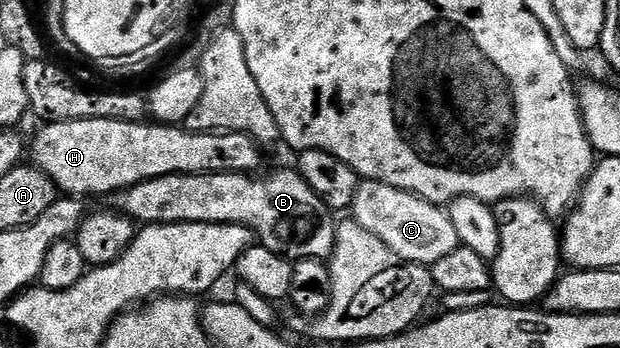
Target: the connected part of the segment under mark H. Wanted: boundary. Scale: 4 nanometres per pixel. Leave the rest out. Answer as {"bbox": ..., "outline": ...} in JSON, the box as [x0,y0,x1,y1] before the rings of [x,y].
{"bbox":[28,119,263,197],"outline":[[[77,119],[63,123],[46,123],[31,143],[29,140],[28,159],[33,166],[41,169],[66,197],[110,195],[113,191],[122,193],[138,183],[165,175],[215,175],[217,171],[244,175],[257,172],[261,168],[258,166],[262,163],[263,152],[249,135],[241,135],[238,131],[188,131],[182,125],[155,125],[153,122],[146,122]]]}

